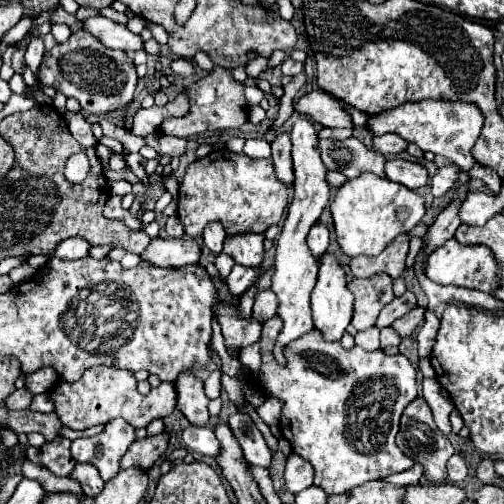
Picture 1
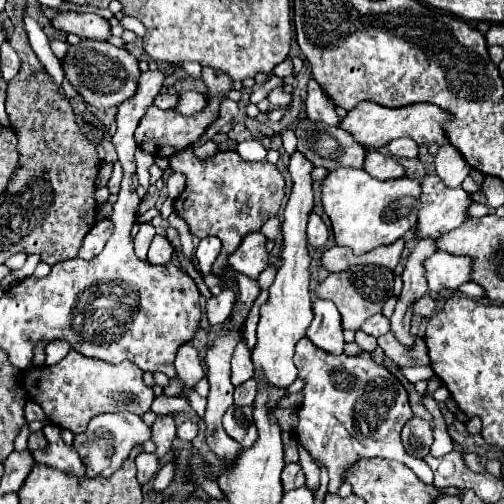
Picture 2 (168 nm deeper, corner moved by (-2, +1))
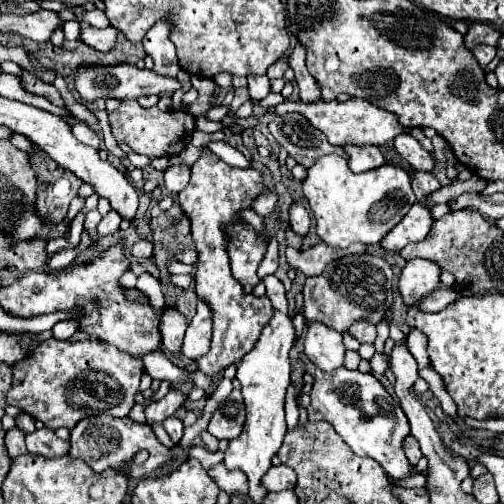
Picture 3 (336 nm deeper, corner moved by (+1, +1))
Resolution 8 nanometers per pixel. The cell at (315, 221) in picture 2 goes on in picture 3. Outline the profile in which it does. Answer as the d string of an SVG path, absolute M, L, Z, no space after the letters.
M293 204L291 210L289 210L289 224L291 224L291 230L299 236L305 236L311 228L311 220L309 220L309 214L307 210L301 206L301 204Z

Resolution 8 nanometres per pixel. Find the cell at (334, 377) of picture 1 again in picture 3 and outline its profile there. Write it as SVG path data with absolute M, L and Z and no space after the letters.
M299 352L299 362L303 364L303 370L315 378L311 404L307 406L309 422L329 422L355 454L377 460L393 480L407 480L415 476L415 466L411 466L403 454L403 440L409 434L409 420L405 420L405 412L397 402L393 402L393 396L373 374L363 374L345 366L337 368L337 372L321 372L321 368L313 368L313 364L305 360L303 352Z

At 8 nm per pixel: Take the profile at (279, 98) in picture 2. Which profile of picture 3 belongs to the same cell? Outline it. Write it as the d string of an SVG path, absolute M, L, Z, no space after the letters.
M247 76L247 80L249 80L251 100L259 102L259 100L263 100L265 96L271 94L271 82L269 82L267 76L257 76L257 78L255 78L255 76Z

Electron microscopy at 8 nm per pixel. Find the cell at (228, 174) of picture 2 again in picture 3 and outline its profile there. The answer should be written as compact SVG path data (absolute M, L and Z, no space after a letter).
M205 150L203 156L191 166L189 184L179 192L179 206L191 222L191 236L199 252L195 292L203 300L209 300L209 308L213 310L211 348L205 356L201 356L201 360L197 360L197 366L211 378L221 374L229 364L239 364L241 356L255 346L261 328L273 316L273 306L269 298L257 298L255 294L247 294L245 290L241 290L241 284L237 284L237 280L233 278L227 256L229 234L225 230L227 224L241 224L241 210L251 208L259 194L267 190L269 188L259 170L233 168L225 164L219 156L215 156L211 150Z

